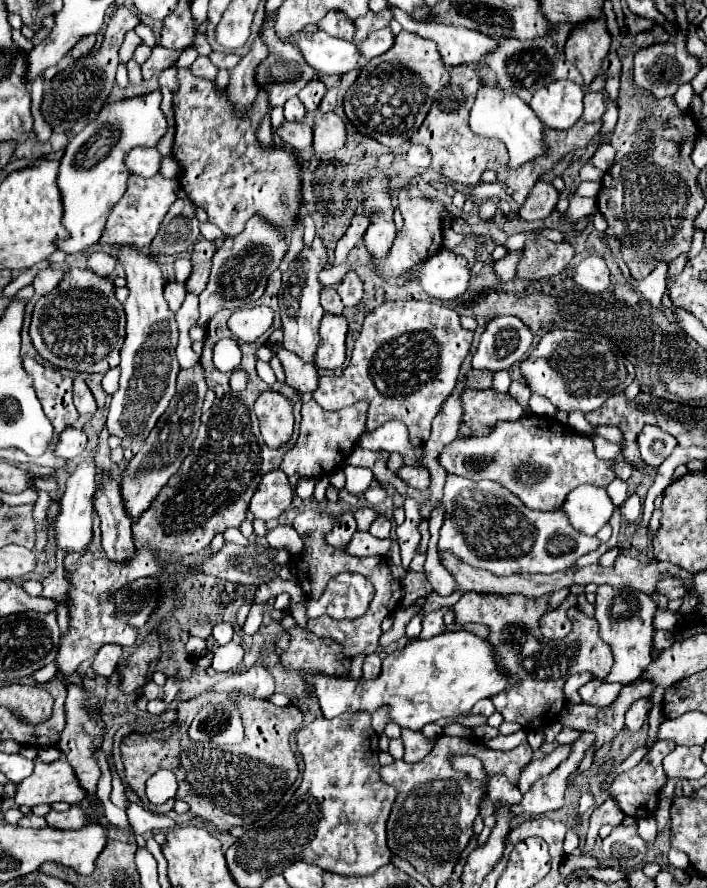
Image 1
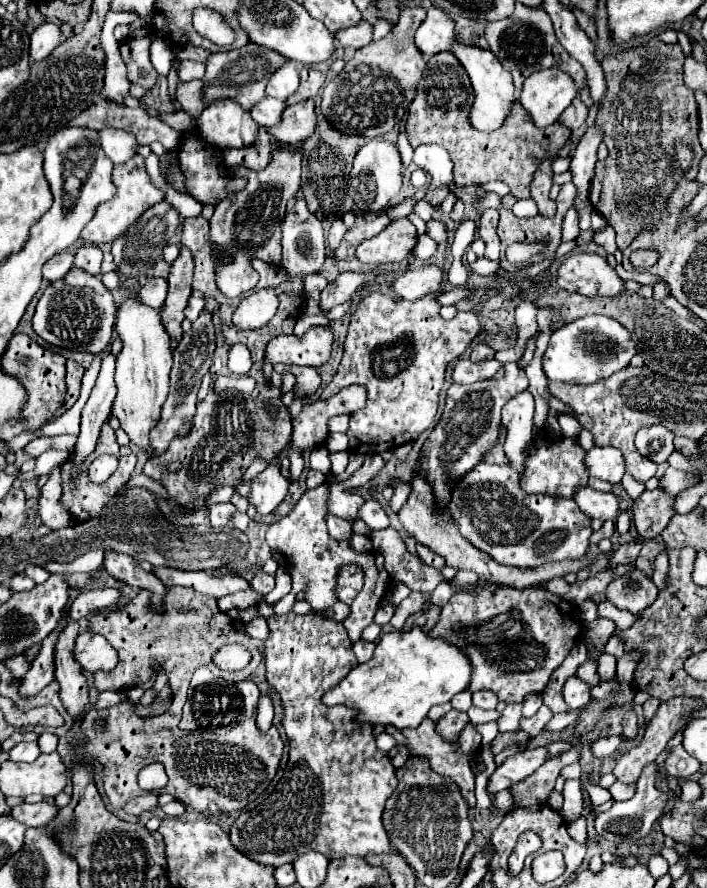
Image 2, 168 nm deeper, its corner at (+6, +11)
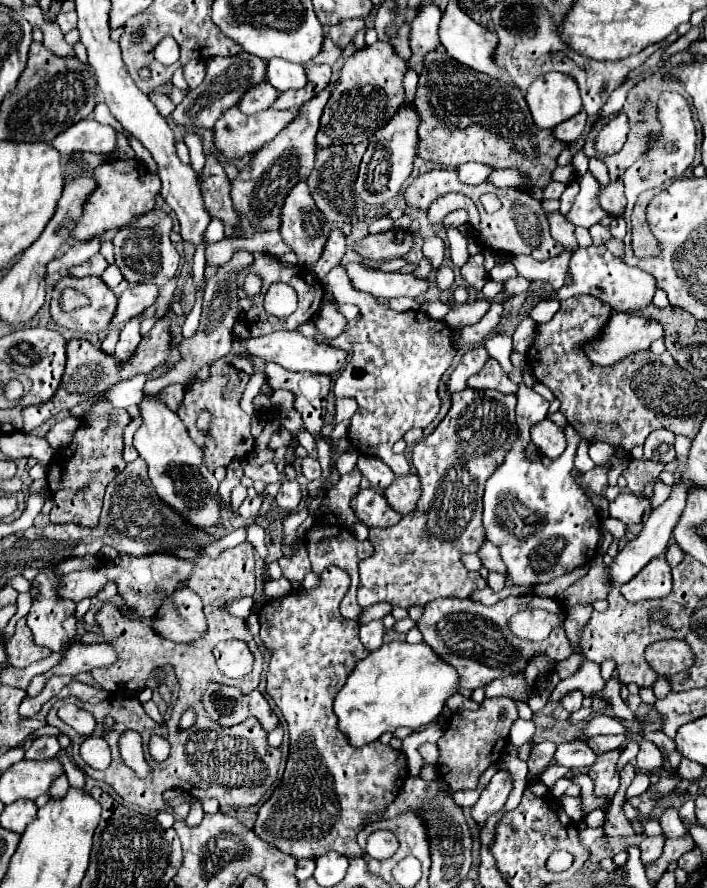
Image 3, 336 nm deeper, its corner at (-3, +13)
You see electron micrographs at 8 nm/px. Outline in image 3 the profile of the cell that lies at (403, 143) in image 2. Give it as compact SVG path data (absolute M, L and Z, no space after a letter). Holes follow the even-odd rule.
M410 68L404 78L404 89L405 89L405 102L413 103L416 95L416 88L418 83L418 74L414 69Z

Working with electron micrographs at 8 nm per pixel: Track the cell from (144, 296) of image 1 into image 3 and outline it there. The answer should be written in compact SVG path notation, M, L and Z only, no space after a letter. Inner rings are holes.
M144 396L142 418L144 424L134 434L134 448L138 456L148 464L148 478L156 488L158 498L176 510L190 526L208 530L220 520L220 496L218 496L218 480L202 462L202 448L192 442L182 420L176 412L158 404L154 396Z

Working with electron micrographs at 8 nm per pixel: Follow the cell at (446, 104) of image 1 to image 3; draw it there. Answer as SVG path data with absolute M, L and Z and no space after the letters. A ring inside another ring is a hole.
M446 52L424 56L414 104L422 124L418 130L420 158L456 168L466 162L490 164L496 170L518 168L530 174L534 188L544 188L552 178L564 142L532 122L524 94L508 80L490 78L456 60Z

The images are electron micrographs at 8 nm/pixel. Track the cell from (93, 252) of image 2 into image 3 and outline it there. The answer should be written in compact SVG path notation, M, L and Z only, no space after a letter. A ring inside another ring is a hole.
M98 252L92 258L88 258L88 262L82 262L80 266L72 266L72 270L66 270L66 272L72 278L84 278L84 276L100 276L106 268L108 268L108 262Z

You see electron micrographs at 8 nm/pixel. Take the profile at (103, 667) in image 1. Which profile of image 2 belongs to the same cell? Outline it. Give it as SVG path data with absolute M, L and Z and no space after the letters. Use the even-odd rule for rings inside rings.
M83 632L77 636L75 642L75 660L87 672L99 672L99 670L107 672L115 668L117 652L105 640L105 636L99 636L95 632Z

